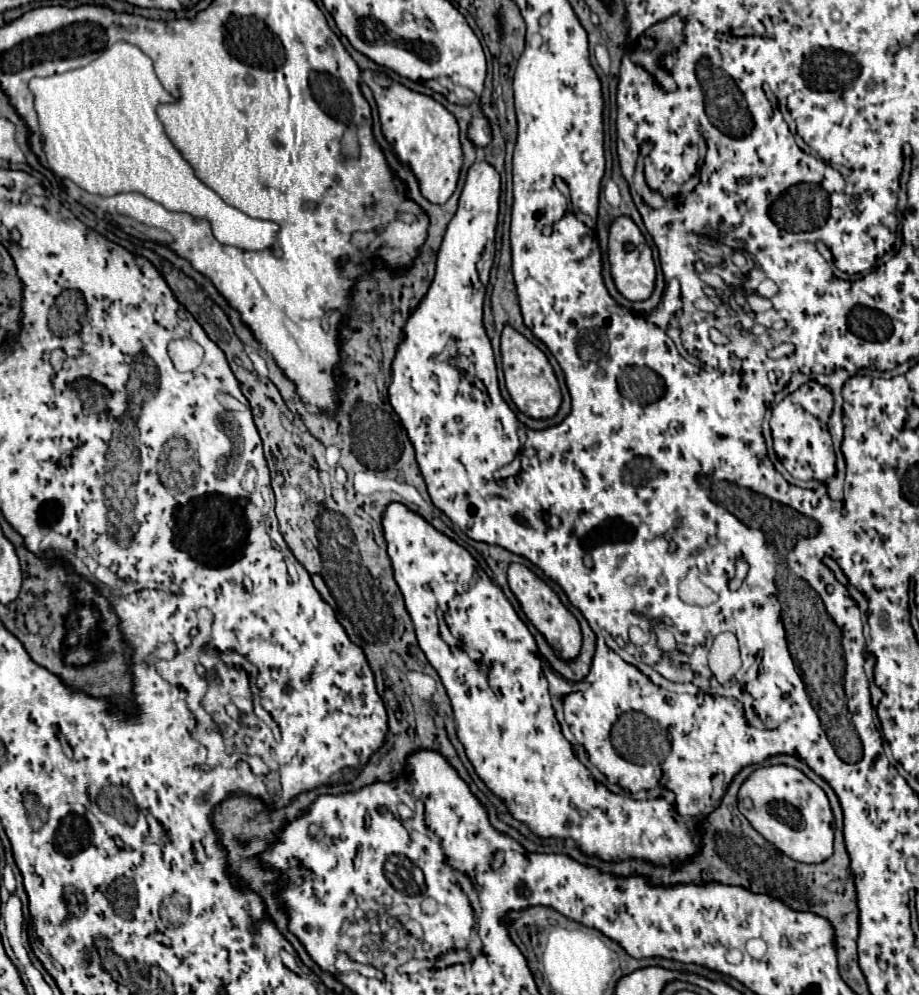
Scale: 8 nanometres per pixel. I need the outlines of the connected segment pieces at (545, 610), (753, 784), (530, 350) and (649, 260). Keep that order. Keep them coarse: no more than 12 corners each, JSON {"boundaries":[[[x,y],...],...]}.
{"boundaries":[[[511,563],[523,613],[563,659],[577,657],[581,627],[529,567]],[[789,765],[755,769],[737,807],[787,857],[833,849],[825,791]],[[517,329],[501,333],[505,383],[533,419],[561,405],[545,353]],[[645,239],[609,253],[611,275],[629,301],[655,289],[655,263]]]}

